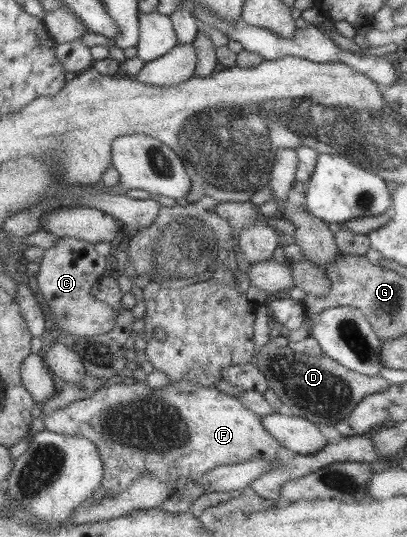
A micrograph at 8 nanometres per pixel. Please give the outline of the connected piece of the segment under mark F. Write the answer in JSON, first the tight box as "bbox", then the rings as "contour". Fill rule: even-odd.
{"bbox":[37,381,284,499],"contour":[[[140,381],[129,385],[113,383],[85,399],[78,399],[47,414],[42,413],[37,425],[57,435],[83,436],[96,446],[103,465],[101,485],[105,488],[105,499],[121,493],[143,473],[157,477],[171,488],[178,477],[194,482],[203,473],[221,465],[275,460],[277,453],[284,448],[263,428],[261,416],[243,406],[235,396],[189,381],[168,382],[157,389]]]}

